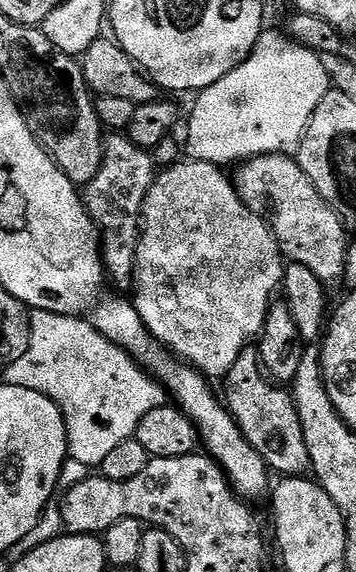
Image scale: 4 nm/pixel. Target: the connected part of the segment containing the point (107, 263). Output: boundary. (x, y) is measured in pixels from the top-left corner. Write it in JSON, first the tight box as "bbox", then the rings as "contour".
{"bbox":[82,133,157,291],"contour":[[[111,133],[103,142],[101,171],[82,190],[83,206],[99,230],[103,268],[116,290],[127,291],[135,280],[135,260],[143,223],[143,204],[157,176],[157,164],[148,150],[137,147],[123,133]]]}

